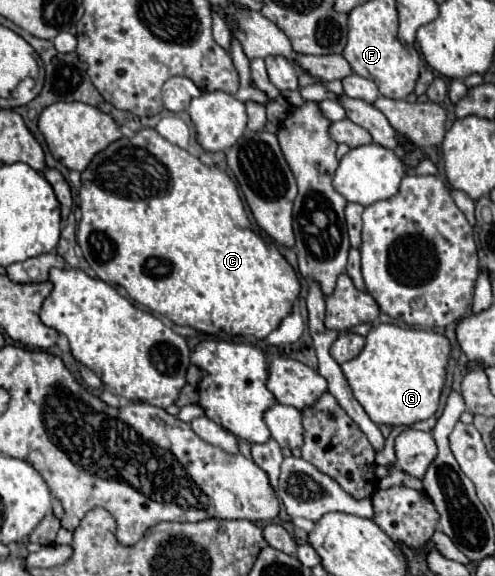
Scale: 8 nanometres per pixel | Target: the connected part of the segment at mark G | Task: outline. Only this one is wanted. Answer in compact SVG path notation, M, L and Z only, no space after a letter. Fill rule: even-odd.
M377 323L367 333L363 351L341 365L355 399L377 425L411 425L435 415L445 385L451 345L435 331Z

